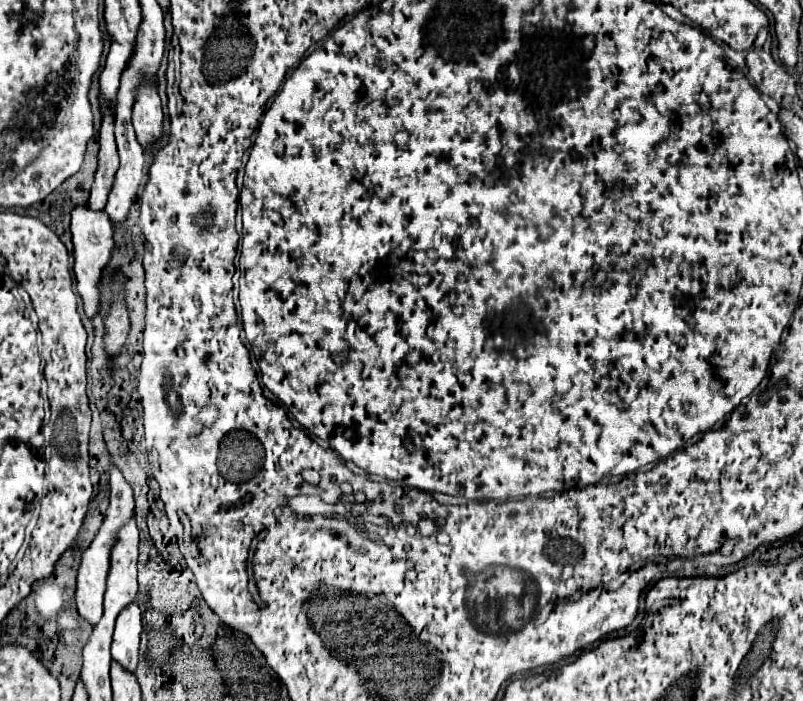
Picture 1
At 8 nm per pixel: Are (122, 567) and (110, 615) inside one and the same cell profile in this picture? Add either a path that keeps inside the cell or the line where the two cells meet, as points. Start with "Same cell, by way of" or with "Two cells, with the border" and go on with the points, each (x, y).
Same cell, by way of (115, 591)

